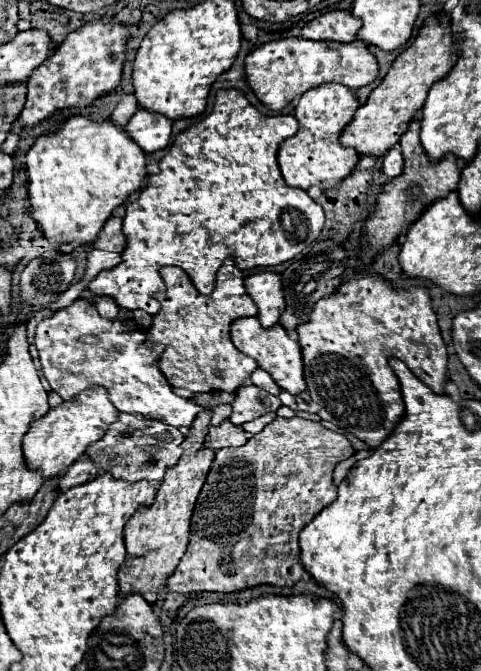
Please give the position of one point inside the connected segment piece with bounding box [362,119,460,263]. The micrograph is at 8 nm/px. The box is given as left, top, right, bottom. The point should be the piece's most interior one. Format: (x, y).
(423, 181)

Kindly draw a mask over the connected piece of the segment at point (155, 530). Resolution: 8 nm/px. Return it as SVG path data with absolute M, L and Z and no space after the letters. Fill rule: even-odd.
M204 409L196 415L190 433L182 441L182 457L176 465L168 467L164 479L158 485L154 503L148 507L138 507L136 515L132 515L124 527L124 543L126 543L126 561L118 571L118 585L122 595L140 593L146 601L154 603L158 587L166 583L166 577L174 573L176 563L186 551L190 539L190 517L192 507L196 503L198 491L206 479L206 473L214 461L214 453L210 449L202 449L204 435L210 425L210 409Z

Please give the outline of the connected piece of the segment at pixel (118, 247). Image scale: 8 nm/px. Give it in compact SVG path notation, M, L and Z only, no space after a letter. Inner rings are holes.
M122 211L120 215L114 213L106 225L102 227L98 239L92 243L94 249L100 249L100 251L122 251L124 249L124 233L122 233Z

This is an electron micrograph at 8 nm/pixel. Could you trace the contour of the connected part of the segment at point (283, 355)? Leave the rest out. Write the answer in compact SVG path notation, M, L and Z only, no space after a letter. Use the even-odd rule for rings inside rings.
M240 317L240 319L232 321L230 335L232 335L232 343L244 355L256 359L258 367L268 371L272 375L272 379L278 383L278 387L290 391L292 395L298 395L298 391L306 389L304 375L302 375L304 367L302 367L300 345L296 343L296 339L292 335L288 335L288 331L282 325L272 325L270 329L266 329L260 325L260 321L256 317Z

